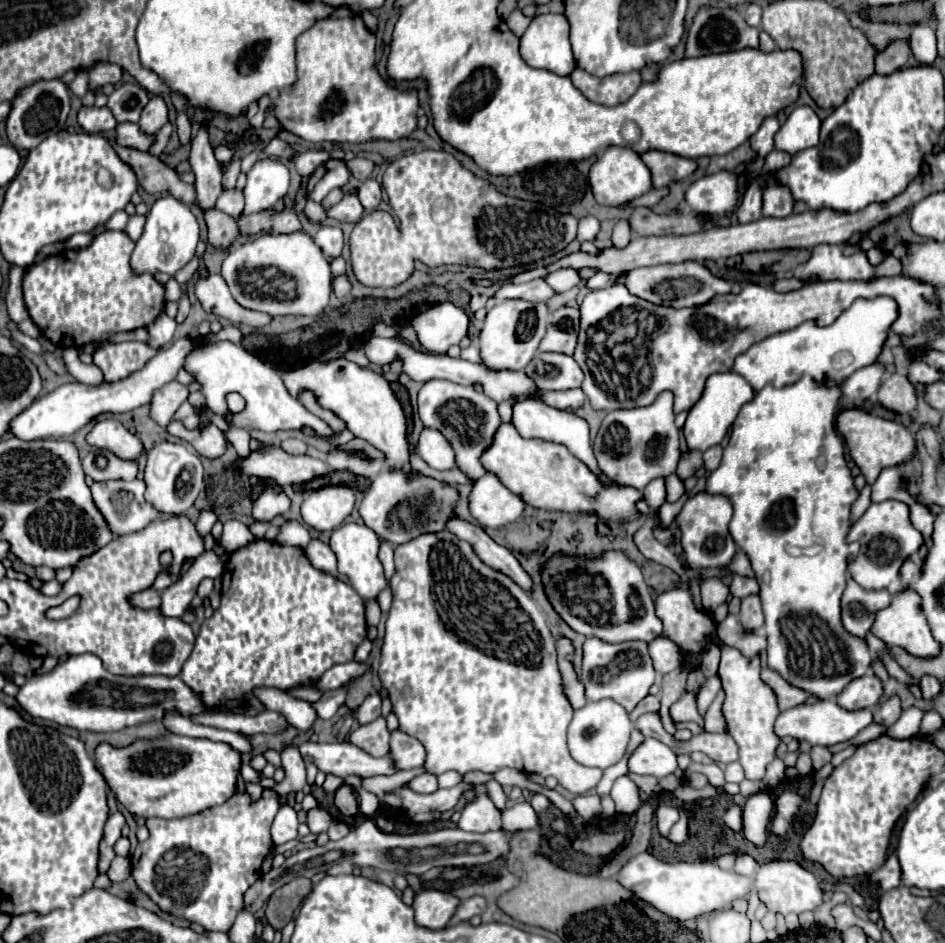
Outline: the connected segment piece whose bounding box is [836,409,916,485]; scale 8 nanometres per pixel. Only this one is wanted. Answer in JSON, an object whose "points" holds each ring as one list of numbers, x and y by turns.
{"points":[[844,409,836,419,836,429,844,437,850,457,860,467,860,471,864,473,870,485,876,481,876,477,884,467,892,467,902,461,908,461,914,453,914,445,916,445,914,437,908,433,904,425,894,423,890,419,874,417,862,409]]}

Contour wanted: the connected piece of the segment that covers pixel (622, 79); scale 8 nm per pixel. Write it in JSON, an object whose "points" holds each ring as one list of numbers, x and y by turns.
{"points":[[580,67,570,73,570,79,586,99,600,105,618,105,628,101,628,97,632,97,642,83,640,73,618,73,600,79]]}

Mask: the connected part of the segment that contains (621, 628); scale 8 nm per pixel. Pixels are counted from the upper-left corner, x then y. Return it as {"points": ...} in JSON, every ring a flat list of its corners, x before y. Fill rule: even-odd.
{"points":[[620,549,604,551,598,557,568,557,566,553,554,553,540,567,540,577,554,611,576,633,598,637,606,643,636,639,648,643,662,633,644,575,640,567]]}

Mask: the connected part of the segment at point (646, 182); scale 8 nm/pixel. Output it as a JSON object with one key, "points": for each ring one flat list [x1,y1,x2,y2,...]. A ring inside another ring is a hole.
{"points":[[606,147,594,161,594,165,590,167,588,173,588,181,594,193,594,199,600,205,608,205,608,207,616,207,622,205,634,197,644,195,646,191,652,189,652,181,650,181,650,169,644,165,644,161,640,159,640,155,636,151,632,151,630,147]]}

